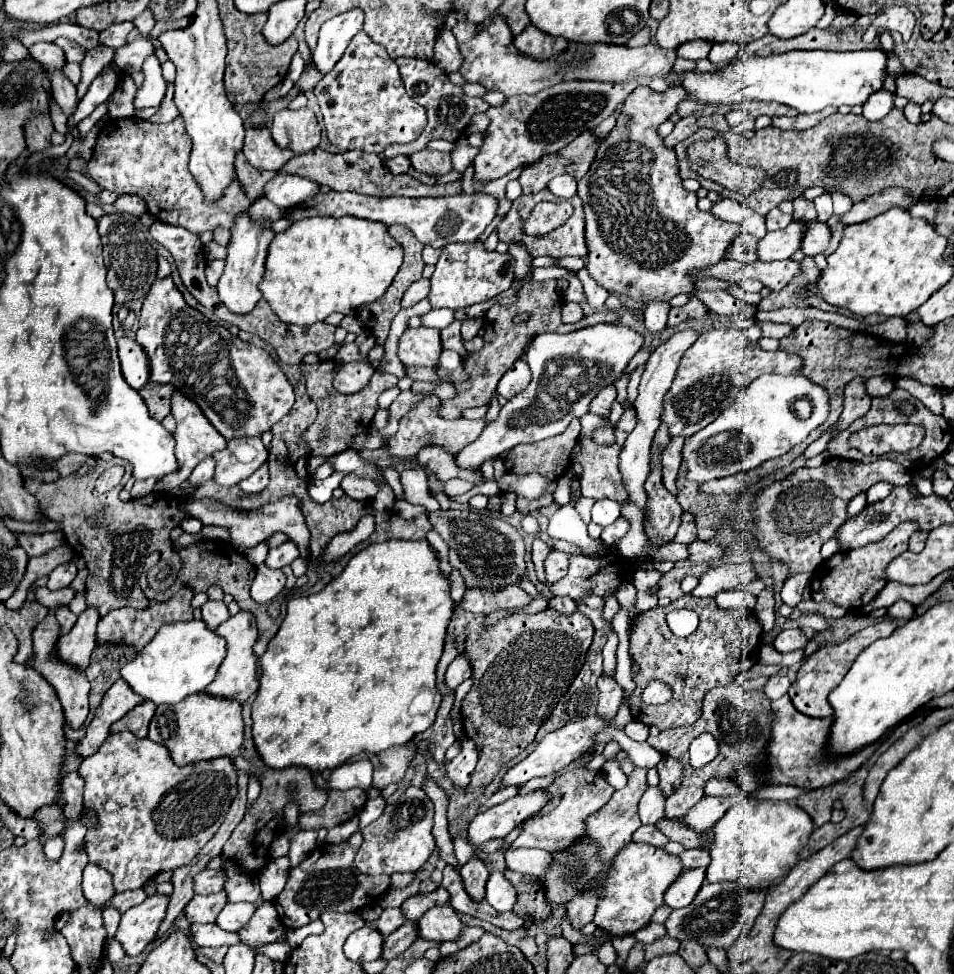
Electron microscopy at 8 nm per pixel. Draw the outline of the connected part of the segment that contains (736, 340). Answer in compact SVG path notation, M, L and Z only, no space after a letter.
M709 329L685 351L671 389L663 397L661 419L669 427L669 435L689 437L699 429L715 421L733 401L763 373L779 375L797 375L801 373L801 357L785 351L763 351L759 343L749 341L743 331L727 329Z

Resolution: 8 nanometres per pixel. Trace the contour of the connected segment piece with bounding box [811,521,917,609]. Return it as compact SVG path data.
M905 521L903 525L897 525L887 537L883 537L881 541L869 543L861 549L853 549L853 551L839 551L835 553L831 559L823 561L817 571L811 577L811 597L815 601L821 599L831 599L837 605L845 607L845 609L857 609L867 605L869 601L873 601L879 591L885 587L885 569L889 565L889 561L893 561L895 557L899 557L903 551L907 551L907 543L909 537L917 531L917 523L915 521Z

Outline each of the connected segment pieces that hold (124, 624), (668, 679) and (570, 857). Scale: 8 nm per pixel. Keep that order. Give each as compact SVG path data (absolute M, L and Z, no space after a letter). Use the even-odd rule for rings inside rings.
M183 587L173 599L169 599L167 603L155 603L143 611L137 611L137 609L129 609L129 607L123 607L123 609L115 609L115 611L109 611L101 621L99 621L99 627L97 627L97 641L99 643L105 643L105 641L119 641L119 643L129 643L129 645L135 645L137 651L141 651L149 639L153 639L153 635L167 623L175 623L175 621L189 621L193 619L193 609L191 609L191 599L193 599L193 593L189 587Z
M685 595L677 601L671 601L667 607L655 607L655 609L649 609L649 611L641 611L637 613L633 619L631 619L631 627L629 627L629 655L631 655L631 661L633 665L639 667L639 671L633 675L633 681L637 685L637 689L633 691L631 695L631 715L633 719L637 721L643 721L645 725L655 725L659 729L669 729L669 727L681 727L681 725L693 725L699 717L701 717L701 701L703 701L703 695L713 689L713 687L719 687L719 685L727 685L733 681L733 677L737 673L743 673L747 669L751 669L757 659L759 659L759 639L761 639L761 623L755 615L755 611L751 609L721 609L715 599L707 597L707 599L695 599L691 595ZM681 607L687 607L687 609L693 609L697 615L699 615L699 627L695 633L691 633L689 637L681 639L681 637L675 637L669 627L667 627L667 621L665 621L665 615L673 609L681 609ZM679 675L685 675L683 679L679 679ZM649 681L661 681L665 683L673 695L671 699L665 703L665 705L659 705L659 707L647 707L643 701L641 701L641 693L643 689L649 685Z
M585 835L585 841L581 841L581 845L565 849L565 853L551 853L551 855L553 861L549 863L549 871L539 879L545 889L545 899L549 901L549 907L551 909L565 907L565 903L577 897L579 893L599 889L599 905L593 923L613 937L633 935L635 931L643 929L651 921L655 909L663 905L665 889L683 871L679 857L669 855L659 847L635 841L625 845L625 849L619 849L619 853L611 859L611 863L601 861L599 845L591 841L589 835Z

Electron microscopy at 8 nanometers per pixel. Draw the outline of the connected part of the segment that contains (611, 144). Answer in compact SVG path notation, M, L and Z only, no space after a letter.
M637 87L623 103L623 113L617 119L615 129L601 143L597 157L589 173L579 181L577 195L585 205L585 229L587 229L587 271L607 291L623 293L635 301L649 303L651 299L669 301L679 293L689 293L695 285L685 275L689 269L703 269L723 259L725 247L743 231L737 223L727 223L713 213L697 209L697 195L689 193L681 185L677 157L673 149L663 145L663 137L657 133L659 125L665 123L677 105L687 97L685 89L673 87L665 93L651 91L649 87Z

